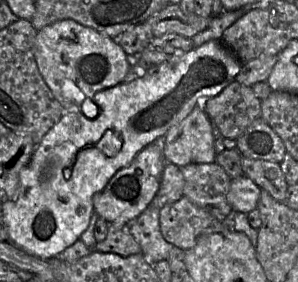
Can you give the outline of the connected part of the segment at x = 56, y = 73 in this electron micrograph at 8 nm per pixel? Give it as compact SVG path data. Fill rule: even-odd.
M65 19L38 30L35 59L39 71L64 111L86 111L86 99L132 76L132 58L115 41L78 22Z

